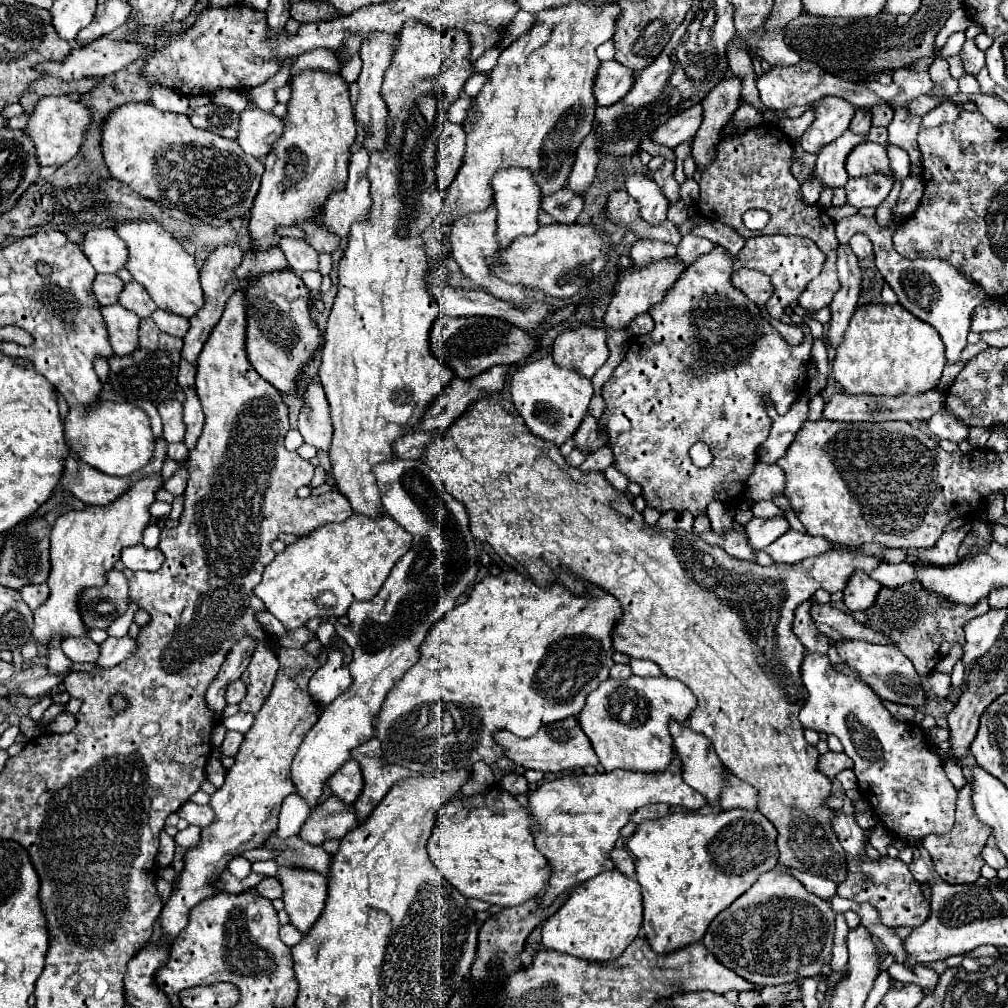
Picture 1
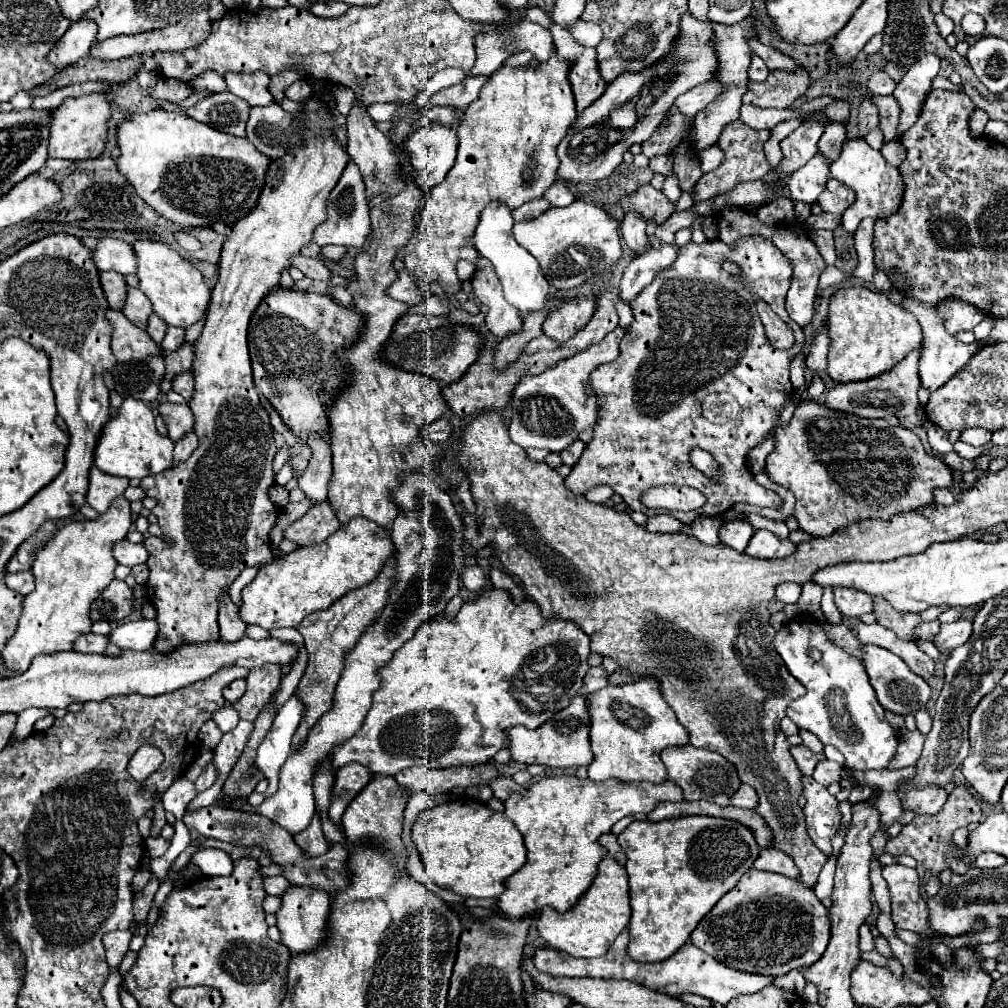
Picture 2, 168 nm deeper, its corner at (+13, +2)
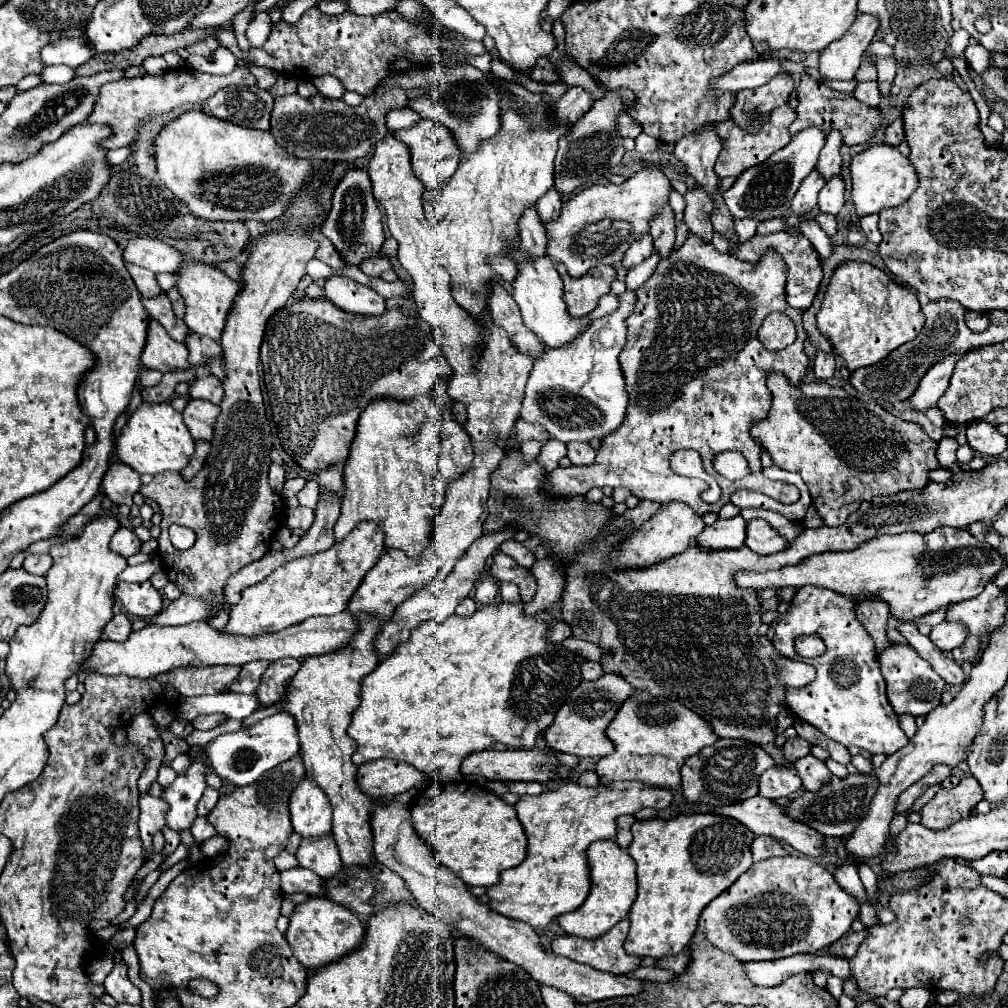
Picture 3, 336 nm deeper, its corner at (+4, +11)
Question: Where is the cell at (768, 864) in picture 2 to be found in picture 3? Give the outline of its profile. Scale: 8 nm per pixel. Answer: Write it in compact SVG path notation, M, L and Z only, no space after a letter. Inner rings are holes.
M757 836L757 840L751 844L751 852L753 852L755 862L775 858L775 856L789 856L787 848L771 836Z

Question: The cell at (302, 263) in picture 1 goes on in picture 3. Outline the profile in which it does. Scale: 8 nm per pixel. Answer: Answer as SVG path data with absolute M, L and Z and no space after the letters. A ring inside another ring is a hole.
M331 276L327 278L325 298L337 304L345 312L363 314L363 316L379 316L385 312L385 298L379 296L373 288L355 282L349 276Z

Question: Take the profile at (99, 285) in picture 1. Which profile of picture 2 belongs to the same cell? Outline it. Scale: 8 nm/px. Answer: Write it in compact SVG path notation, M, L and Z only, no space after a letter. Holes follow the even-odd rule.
M102 271L100 281L102 281L102 287L104 287L106 299L110 303L110 309L122 311L124 301L126 301L126 289L128 289L126 277L120 275L120 273L114 273L114 271Z

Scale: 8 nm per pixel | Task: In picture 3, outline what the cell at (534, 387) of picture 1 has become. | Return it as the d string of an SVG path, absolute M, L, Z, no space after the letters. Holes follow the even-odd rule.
M627 290L625 294L621 294L619 308L613 314L597 318L589 326L589 330L583 332L579 338L575 338L571 344L561 348L549 348L535 360L535 366L531 370L531 376L525 388L523 408L521 408L521 418L525 422L543 426L551 438L561 442L573 442L573 440L589 442L591 438L603 438L605 434L619 428L619 424L625 418L627 390L625 390L625 380L623 380L623 372L617 358L627 342L627 318L635 310L635 302L637 302L635 290Z

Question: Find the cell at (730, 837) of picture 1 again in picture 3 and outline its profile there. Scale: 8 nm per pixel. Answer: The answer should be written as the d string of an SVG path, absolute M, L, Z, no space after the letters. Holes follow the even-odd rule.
M711 812L679 814L669 820L661 818L637 820L631 826L631 832L633 832L633 842L629 846L629 854L637 862L639 894L629 912L631 930L625 940L625 950L635 956L651 956L657 960L663 956L677 956L691 942L703 908L719 894L723 894L753 864L751 842L755 840L755 834L737 820Z

